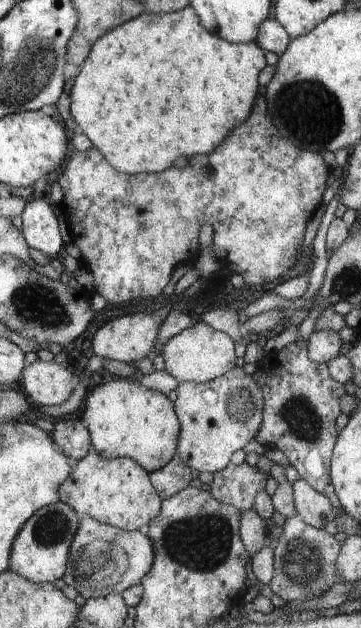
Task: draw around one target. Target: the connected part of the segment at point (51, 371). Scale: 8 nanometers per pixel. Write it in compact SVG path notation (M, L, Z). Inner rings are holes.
M37 359L24 368L20 389L40 406L62 404L72 394L72 372L54 360Z

